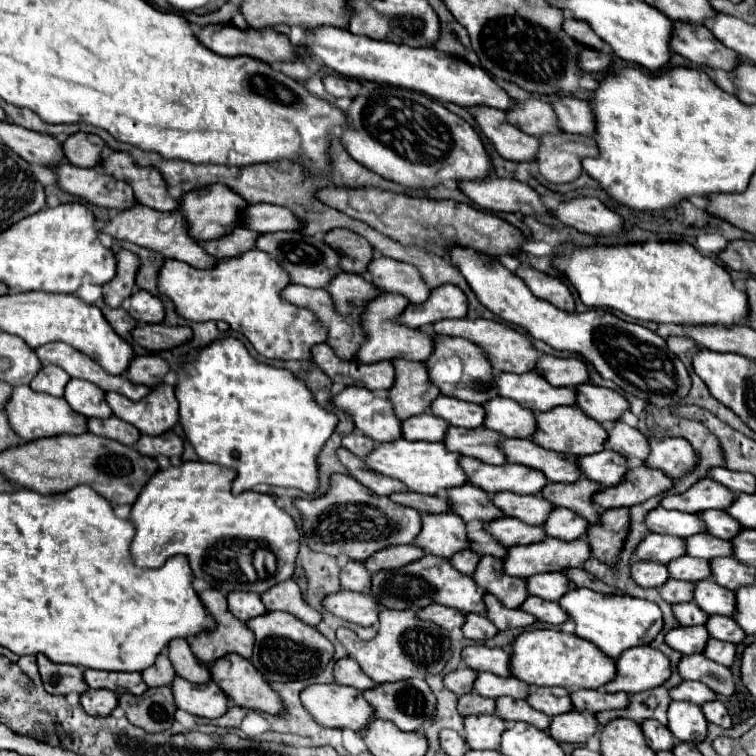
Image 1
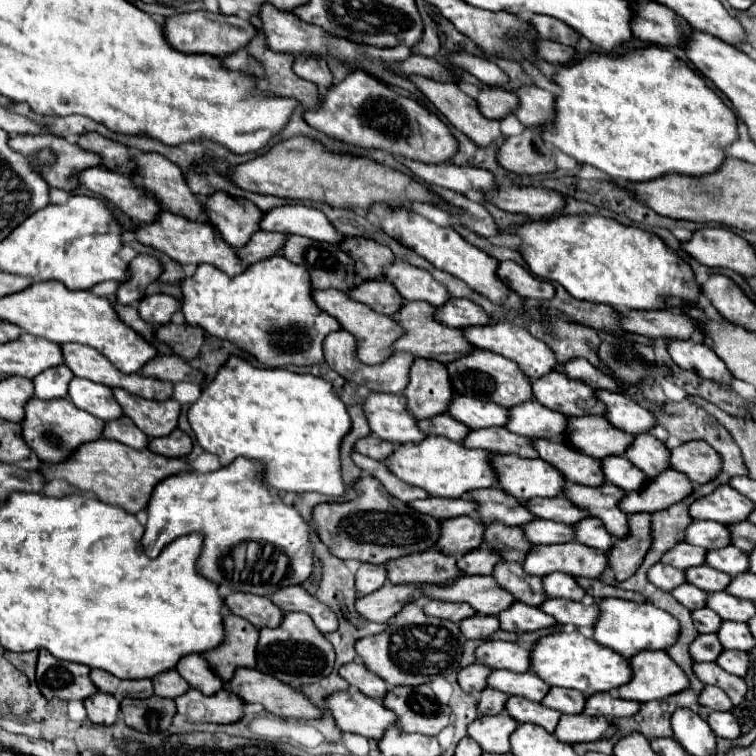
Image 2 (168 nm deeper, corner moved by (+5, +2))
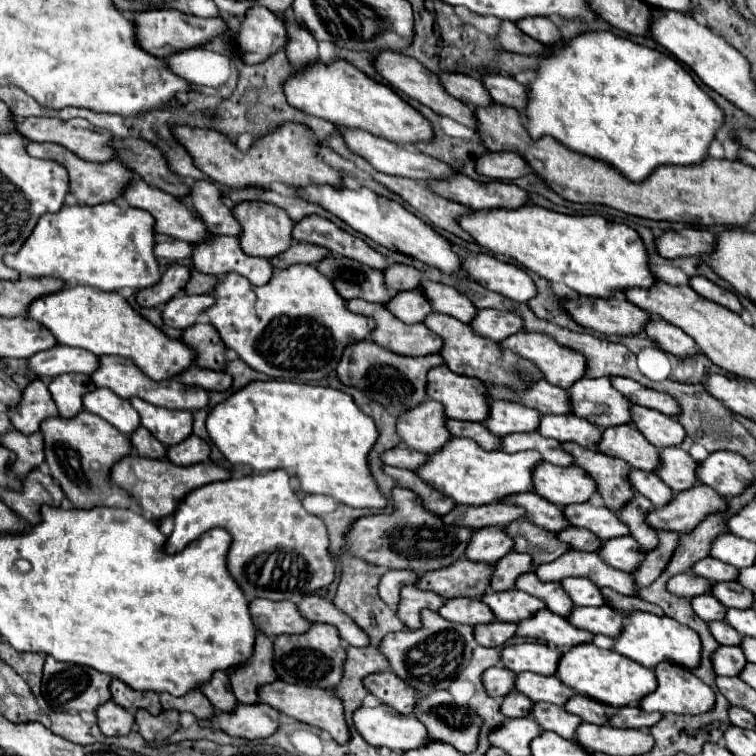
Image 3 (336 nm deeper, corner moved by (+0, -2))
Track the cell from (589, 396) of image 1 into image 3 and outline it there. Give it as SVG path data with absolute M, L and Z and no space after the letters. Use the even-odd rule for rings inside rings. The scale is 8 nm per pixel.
M632 405L630 411L632 411L630 423L658 449L668 445L680 445L682 439L686 437L684 427L660 411L652 411L640 405Z

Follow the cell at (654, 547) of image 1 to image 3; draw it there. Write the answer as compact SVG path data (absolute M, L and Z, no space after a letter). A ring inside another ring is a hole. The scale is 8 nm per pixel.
M704 557L692 565L692 573L708 581L732 581L736 579L736 567L722 563L714 557Z

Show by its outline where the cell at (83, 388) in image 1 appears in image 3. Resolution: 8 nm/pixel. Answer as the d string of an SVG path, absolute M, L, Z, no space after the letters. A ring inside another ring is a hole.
M108 389L88 391L82 397L82 405L86 411L102 417L124 435L130 435L140 425L140 417L130 405L130 401L124 401L114 391Z

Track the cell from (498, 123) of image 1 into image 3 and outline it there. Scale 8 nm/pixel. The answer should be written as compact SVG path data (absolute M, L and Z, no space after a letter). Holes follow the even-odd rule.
M382 51L382 53L374 59L374 65L376 65L378 73L380 73L392 87L396 87L398 91L402 91L404 95L408 95L408 97L416 99L418 103L430 107L430 109L432 109L434 113L438 113L438 115L450 117L450 119L454 119L454 121L458 121L458 123L462 123L462 125L466 125L466 127L470 127L470 129L476 129L478 119L476 119L476 115L472 113L472 109L470 109L468 105L464 105L462 101L458 101L456 97L452 97L452 95L444 89L444 85L440 83L440 79L438 79L432 71L428 71L422 63L418 63L416 59L406 57L406 55L402 55L402 53L396 53L396 51Z

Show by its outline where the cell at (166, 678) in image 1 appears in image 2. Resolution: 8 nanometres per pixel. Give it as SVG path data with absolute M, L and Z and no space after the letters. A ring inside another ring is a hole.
M165 671L153 677L153 687L155 687L155 695L159 697L169 697L175 699L183 693L187 693L191 687L187 681L183 681L183 677L177 671ZM185 683L185 687L183 687Z

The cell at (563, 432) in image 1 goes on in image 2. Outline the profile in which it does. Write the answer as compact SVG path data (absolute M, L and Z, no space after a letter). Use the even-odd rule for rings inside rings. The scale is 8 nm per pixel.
M569 417L567 425L567 441L583 451L585 455L605 459L609 455L623 455L623 451L635 439L627 431L619 431L613 427L607 417Z

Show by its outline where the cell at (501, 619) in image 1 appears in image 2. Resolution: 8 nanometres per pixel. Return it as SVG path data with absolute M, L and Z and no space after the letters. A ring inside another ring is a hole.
M515 601L507 611L499 613L499 621L501 621L501 629L513 631L513 633L537 631L537 629L547 629L555 625L555 619L551 619L551 615L519 601Z

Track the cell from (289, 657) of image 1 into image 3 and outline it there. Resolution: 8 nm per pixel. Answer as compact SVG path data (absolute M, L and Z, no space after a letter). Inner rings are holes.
M310 623L310 629L300 635L278 635L274 641L274 671L278 679L294 685L332 689L342 679L344 641L338 637L336 627L324 623Z

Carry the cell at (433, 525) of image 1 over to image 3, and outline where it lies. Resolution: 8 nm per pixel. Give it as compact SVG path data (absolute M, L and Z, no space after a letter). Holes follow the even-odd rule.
M482 527L472 531L464 557L470 561L494 563L508 551L512 551L512 545L512 539L500 527Z

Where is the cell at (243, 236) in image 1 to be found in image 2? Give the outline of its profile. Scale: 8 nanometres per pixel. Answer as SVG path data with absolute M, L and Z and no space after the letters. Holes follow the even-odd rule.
M257 231L251 241L237 249L237 255L243 259L243 263L257 263L259 259L269 259L271 255L281 253L281 247L285 243L285 235L281 233L269 233L269 231Z

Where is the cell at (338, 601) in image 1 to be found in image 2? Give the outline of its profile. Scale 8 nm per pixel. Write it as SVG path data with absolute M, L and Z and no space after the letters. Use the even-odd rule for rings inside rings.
M387 581L379 591L359 597L355 607L361 617L375 623L387 623L405 607L405 603L421 597L425 597L425 593L417 585L393 585Z

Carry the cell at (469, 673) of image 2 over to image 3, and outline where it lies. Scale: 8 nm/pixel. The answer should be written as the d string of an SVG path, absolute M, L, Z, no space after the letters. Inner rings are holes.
M490 667L482 673L482 683L490 697L504 697L514 689L512 687L514 677L516 675L512 671L506 671L504 667Z

